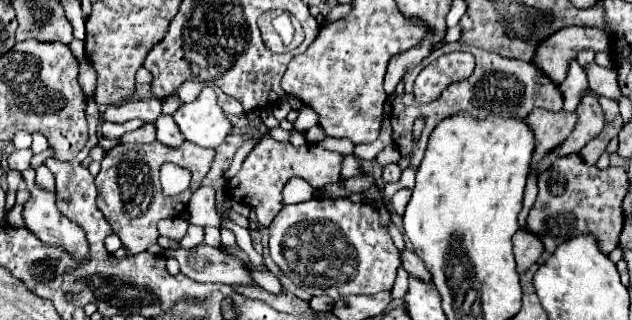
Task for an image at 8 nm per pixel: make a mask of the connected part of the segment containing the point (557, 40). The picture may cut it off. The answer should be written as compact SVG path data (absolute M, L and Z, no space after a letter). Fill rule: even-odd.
M596 27L560 29L560 33L548 37L548 41L540 45L532 63L540 65L540 69L544 69L544 73L548 73L548 77L560 85L568 77L570 61L576 59L576 55L584 49L592 49L594 53L612 53L610 35L606 37L604 31Z

